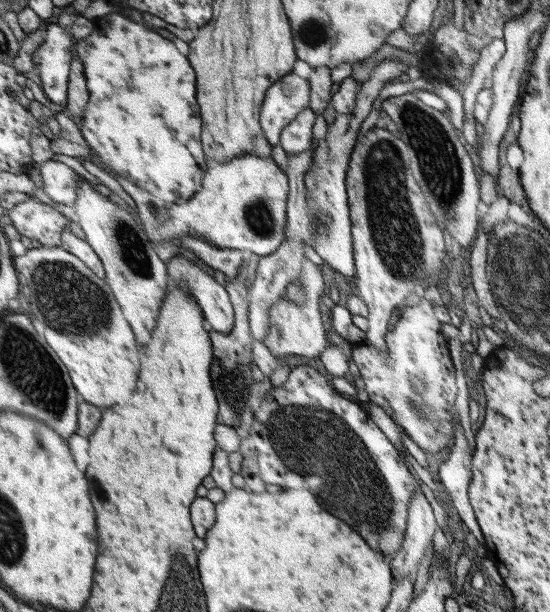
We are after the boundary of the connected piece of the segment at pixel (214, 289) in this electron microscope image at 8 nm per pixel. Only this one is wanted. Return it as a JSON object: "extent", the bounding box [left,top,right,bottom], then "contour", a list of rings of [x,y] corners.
{"extent":[168,256,234,333],"contour":[[[185,256],[171,258],[168,268],[175,285],[188,290],[199,302],[211,327],[219,333],[229,333],[234,324],[234,307],[224,286]]]}

